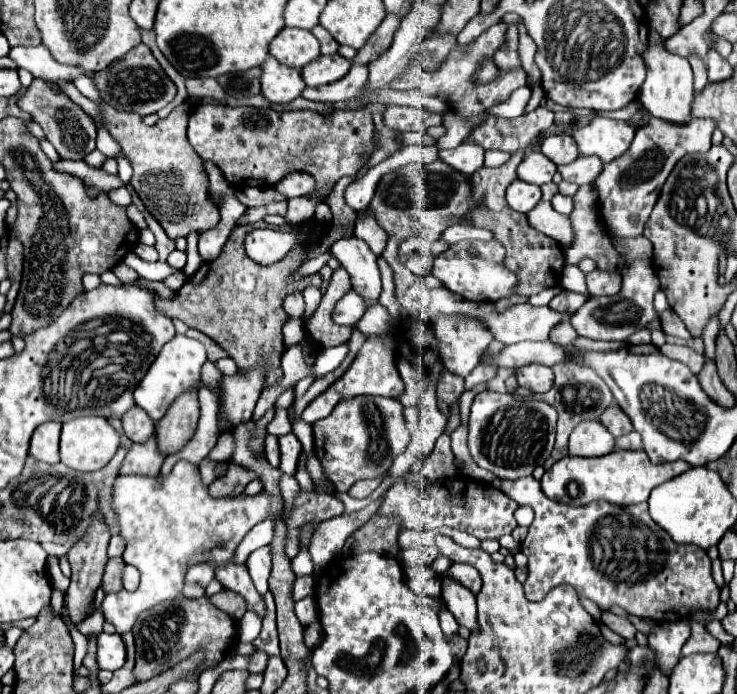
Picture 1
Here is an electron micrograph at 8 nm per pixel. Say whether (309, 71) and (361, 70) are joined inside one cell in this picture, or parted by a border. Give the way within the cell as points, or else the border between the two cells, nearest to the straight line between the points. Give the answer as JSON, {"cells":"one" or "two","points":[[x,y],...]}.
{"cells":"two","points":[[306,87],[317,88],[321,87],[321,85],[330,85],[333,84],[335,81],[340,81],[350,71],[352,62]]}

